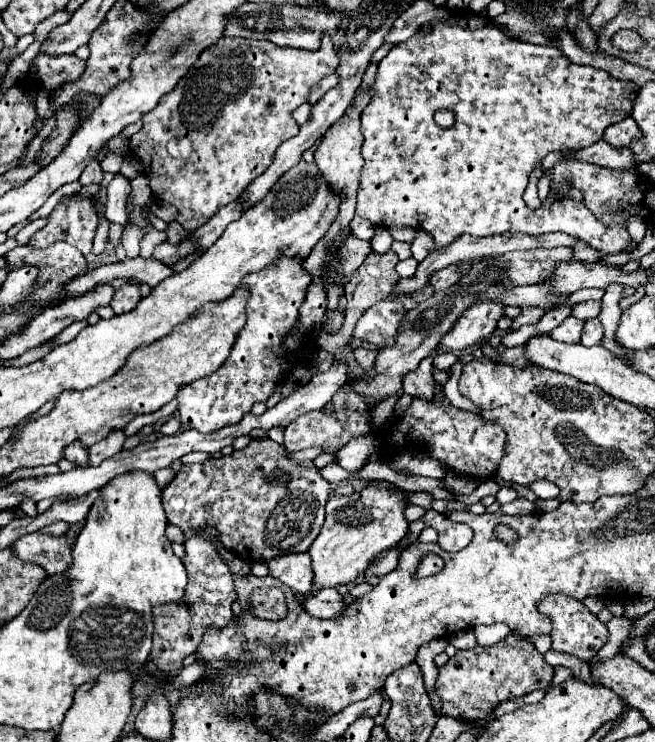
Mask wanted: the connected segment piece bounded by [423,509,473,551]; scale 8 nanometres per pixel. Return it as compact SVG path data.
M429 509L423 519L429 527L439 531L439 545L445 551L461 551L463 547L467 547L471 543L471 537L473 537L471 529L467 525L449 521L443 513L437 513L437 511Z

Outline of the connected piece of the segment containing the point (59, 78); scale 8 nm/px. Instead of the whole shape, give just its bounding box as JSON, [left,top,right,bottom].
[33,55,85,89]

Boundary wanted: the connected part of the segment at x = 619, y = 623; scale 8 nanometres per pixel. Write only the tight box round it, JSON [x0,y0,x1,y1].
[595,616,633,659]

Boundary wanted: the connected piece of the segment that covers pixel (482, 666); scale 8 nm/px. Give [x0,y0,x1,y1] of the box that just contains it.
[435,635,553,721]

